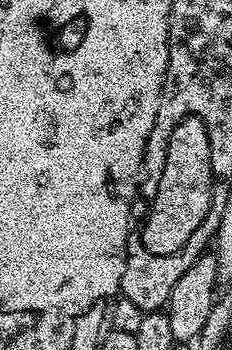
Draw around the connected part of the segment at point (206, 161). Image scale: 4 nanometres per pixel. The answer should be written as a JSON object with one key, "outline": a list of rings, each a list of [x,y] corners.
{"outline":[[[184,116],[166,137],[162,173],[150,200],[150,213],[142,224],[140,243],[148,254],[176,254],[206,220],[214,197],[214,171],[210,165],[210,143],[204,122],[198,116]]]}

